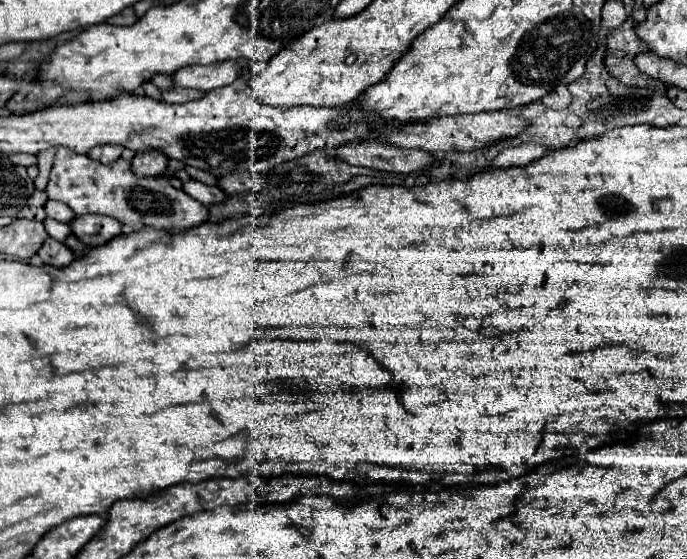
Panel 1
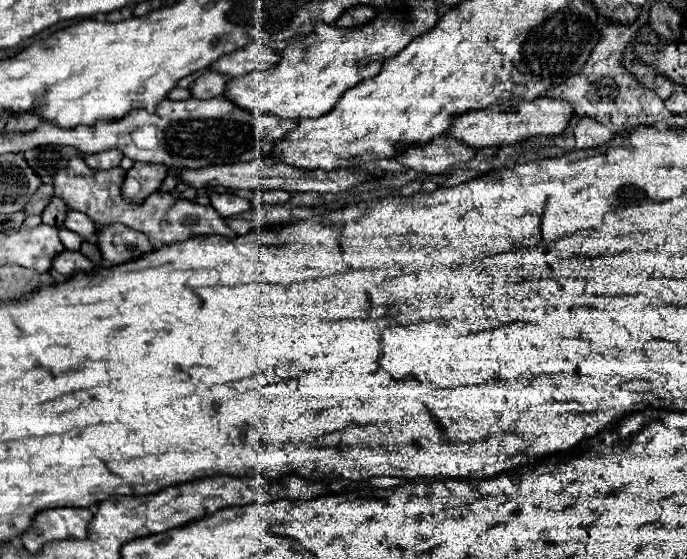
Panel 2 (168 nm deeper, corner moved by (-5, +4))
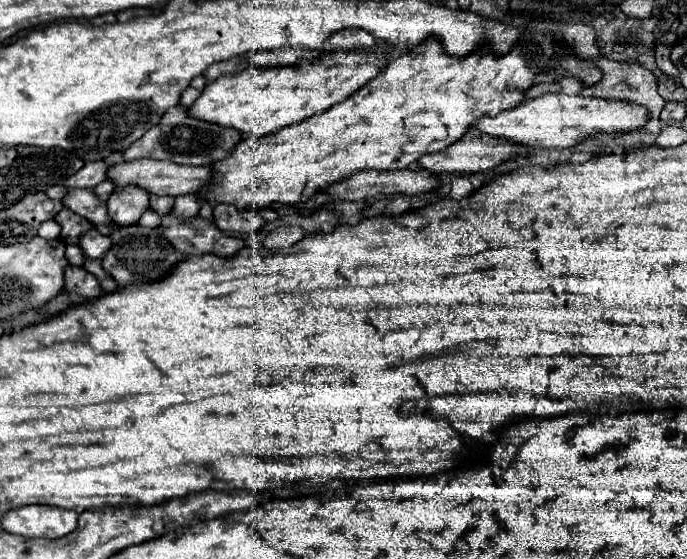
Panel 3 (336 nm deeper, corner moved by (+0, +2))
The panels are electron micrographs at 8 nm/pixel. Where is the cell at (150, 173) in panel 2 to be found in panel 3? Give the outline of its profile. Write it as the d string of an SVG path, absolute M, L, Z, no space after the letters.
M133 184L129 188L115 188L107 200L107 208L113 222L121 226L137 224L141 214L149 208L149 196L143 188L135 188Z

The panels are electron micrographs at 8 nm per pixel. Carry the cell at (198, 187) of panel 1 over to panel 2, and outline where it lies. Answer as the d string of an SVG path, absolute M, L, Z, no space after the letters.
M210 194L210 200L212 200L212 206L216 208L216 212L222 216L222 218L232 218L236 214L242 214L242 212L248 212L252 210L252 202L250 200L244 200L244 198L238 198L236 194Z

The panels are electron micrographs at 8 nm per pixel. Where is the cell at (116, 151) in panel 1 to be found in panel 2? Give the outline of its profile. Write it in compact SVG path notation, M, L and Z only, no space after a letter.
M106 150L106 152L96 152L84 158L84 162L88 164L88 168L92 170L110 170L120 166L122 154L118 150Z

